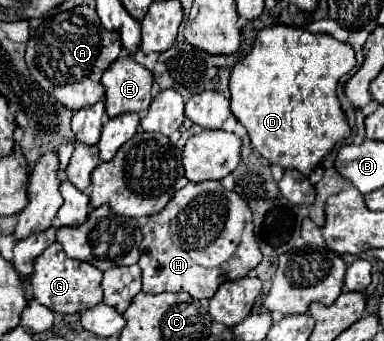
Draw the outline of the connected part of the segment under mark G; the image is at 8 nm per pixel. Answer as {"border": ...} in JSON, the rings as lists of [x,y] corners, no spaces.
{"border":[[[56,241],[52,243],[44,253],[40,253],[34,261],[34,271],[30,275],[30,283],[34,287],[34,299],[42,305],[46,305],[48,309],[56,311],[56,313],[82,313],[94,305],[98,305],[102,301],[102,287],[100,287],[100,281],[102,281],[102,271],[98,271],[96,267],[92,267],[90,263],[84,263],[84,261],[78,261],[78,259],[70,259],[64,251],[62,251],[62,245]]]}

